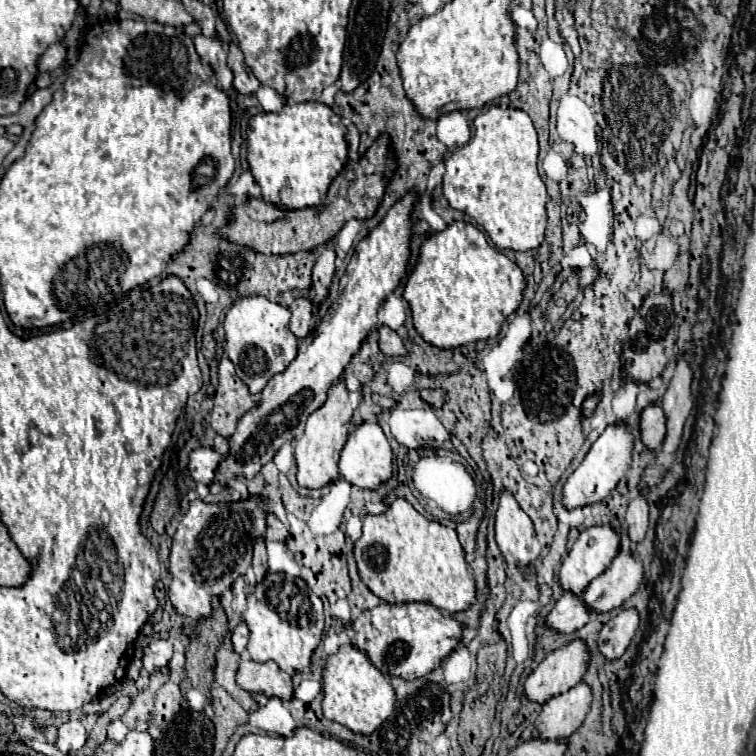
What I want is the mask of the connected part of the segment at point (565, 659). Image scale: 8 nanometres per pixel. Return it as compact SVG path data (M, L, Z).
M574 640L568 646L554 650L526 678L524 682L526 698L538 704L546 704L550 698L568 692L582 680L588 658L590 652L586 644L580 640Z

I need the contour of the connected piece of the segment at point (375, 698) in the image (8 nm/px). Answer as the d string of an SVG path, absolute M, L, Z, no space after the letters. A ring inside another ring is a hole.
M344 644L336 654L324 658L322 668L322 712L328 720L346 726L356 734L372 734L390 714L396 702L394 688L378 668L364 656L364 652Z

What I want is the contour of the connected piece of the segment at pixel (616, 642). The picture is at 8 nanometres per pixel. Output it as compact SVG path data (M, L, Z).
M624 610L616 618L604 624L598 634L598 650L606 662L618 660L628 648L634 632L638 630L638 616L634 610Z

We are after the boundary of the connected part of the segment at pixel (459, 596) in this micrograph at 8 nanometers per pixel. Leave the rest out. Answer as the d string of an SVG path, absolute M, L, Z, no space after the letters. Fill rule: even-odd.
M396 498L384 514L364 516L362 536L354 544L354 560L362 582L388 604L428 602L454 614L468 610L476 596L456 530L426 520L404 498Z

